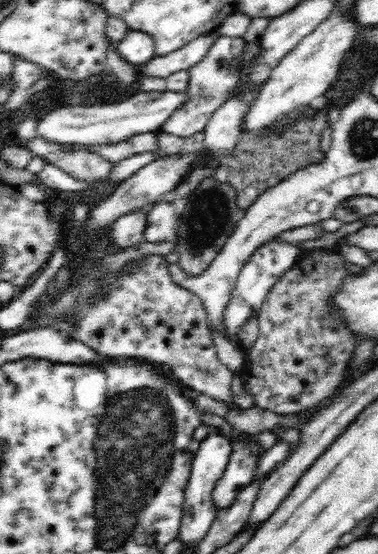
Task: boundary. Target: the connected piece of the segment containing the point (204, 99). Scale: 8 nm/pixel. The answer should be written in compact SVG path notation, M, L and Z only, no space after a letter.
M224 36L209 48L207 54L188 69L189 82L187 83L186 101L176 108L171 116L162 124L159 130L181 138L191 138L197 132L204 132L207 123L215 110L219 110L228 100L229 94L240 86L243 72L243 52L247 50L249 42L244 38Z

